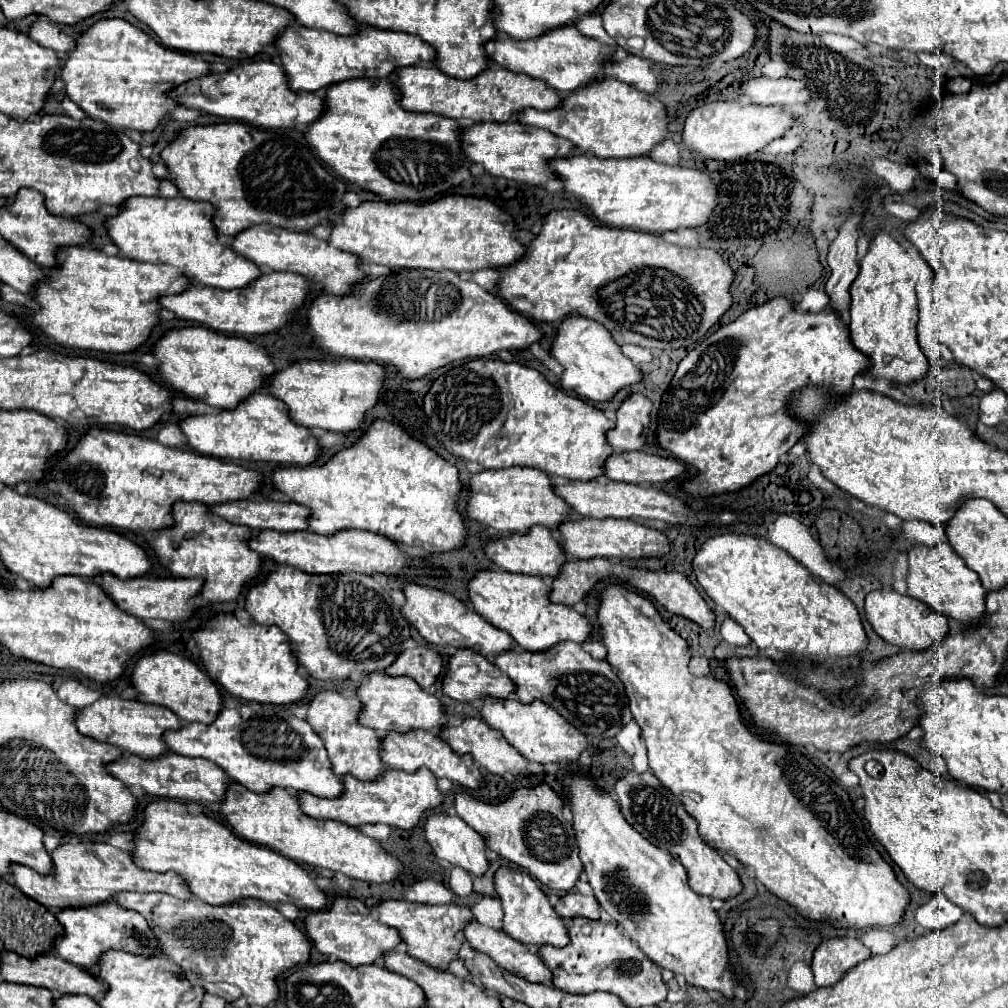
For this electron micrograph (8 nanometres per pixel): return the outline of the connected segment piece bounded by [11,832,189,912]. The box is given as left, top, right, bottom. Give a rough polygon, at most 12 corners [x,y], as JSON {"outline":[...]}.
{"outline":[[130,832],[61,844],[51,874],[11,864],[15,886],[51,912],[117,892],[189,898],[175,872],[131,862]]}

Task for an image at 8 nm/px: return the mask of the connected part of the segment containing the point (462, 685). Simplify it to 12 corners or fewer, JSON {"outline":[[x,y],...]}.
{"outline":[[455,648],[443,674],[453,700],[509,698],[515,684],[471,648]]}

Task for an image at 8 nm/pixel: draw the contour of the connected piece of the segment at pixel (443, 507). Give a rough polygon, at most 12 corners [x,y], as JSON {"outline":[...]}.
{"outline":[[389,420],[275,468],[311,532],[459,548],[457,468]]}

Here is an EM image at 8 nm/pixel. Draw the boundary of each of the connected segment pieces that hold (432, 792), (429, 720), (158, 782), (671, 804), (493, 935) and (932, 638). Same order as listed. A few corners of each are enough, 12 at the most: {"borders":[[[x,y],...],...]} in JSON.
{"borders":[[[427,768],[345,774],[339,798],[295,796],[317,820],[411,830],[443,802]],[[367,674],[359,722],[375,732],[441,730],[443,710],[407,676]],[[121,754],[127,786],[181,802],[221,802],[229,776],[205,758]],[[651,770],[613,786],[625,820],[727,900],[737,872]],[[475,918],[463,932],[511,974],[551,984],[551,970],[525,944]],[[895,590],[865,598],[867,620],[891,644],[935,646],[947,618]]]}

